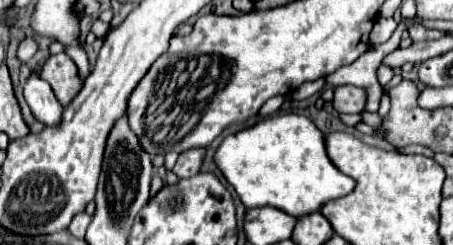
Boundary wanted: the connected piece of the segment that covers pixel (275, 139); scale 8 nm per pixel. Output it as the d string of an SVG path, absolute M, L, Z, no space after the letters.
M277 113L259 120L253 128L245 128L237 132L235 136L229 136L221 142L217 148L213 162L217 168L223 172L225 180L235 188L237 196L241 202L251 208L251 206L275 206L291 216L301 216L301 214L311 214L321 208L327 200L347 196L353 188L355 182L349 176L343 176L333 162L327 158L325 152L325 140L321 130L305 116L297 113Z

